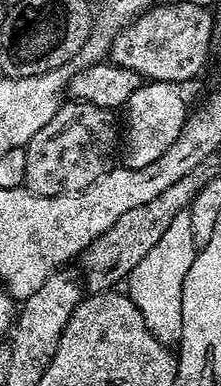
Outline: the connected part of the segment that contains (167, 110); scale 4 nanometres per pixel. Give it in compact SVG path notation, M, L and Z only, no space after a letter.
M160 80L140 83L139 89L133 94L133 98L129 98L125 106L127 132L125 128L121 136L122 167L149 166L149 162L157 162L157 158L161 158L161 154L165 154L165 150L173 146L173 142L181 134L183 123L187 121L189 115L189 107L187 108L187 100L183 97L183 91L180 85Z

